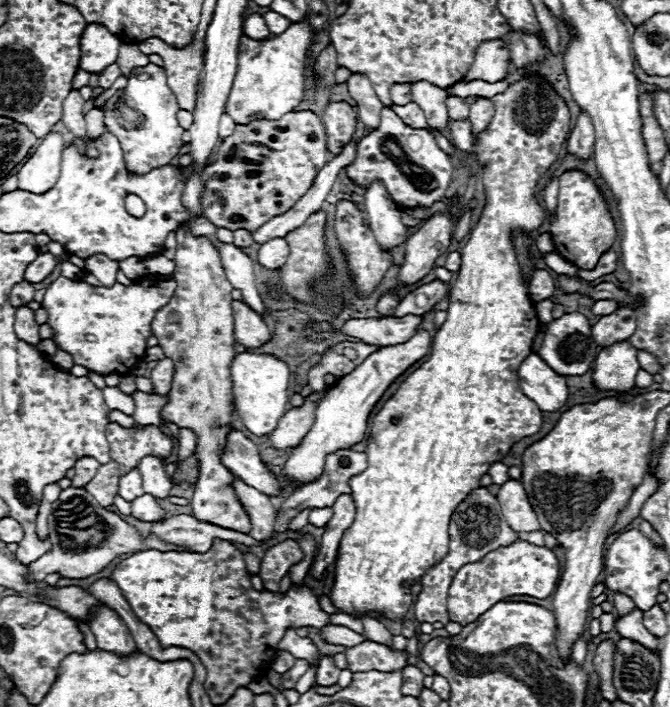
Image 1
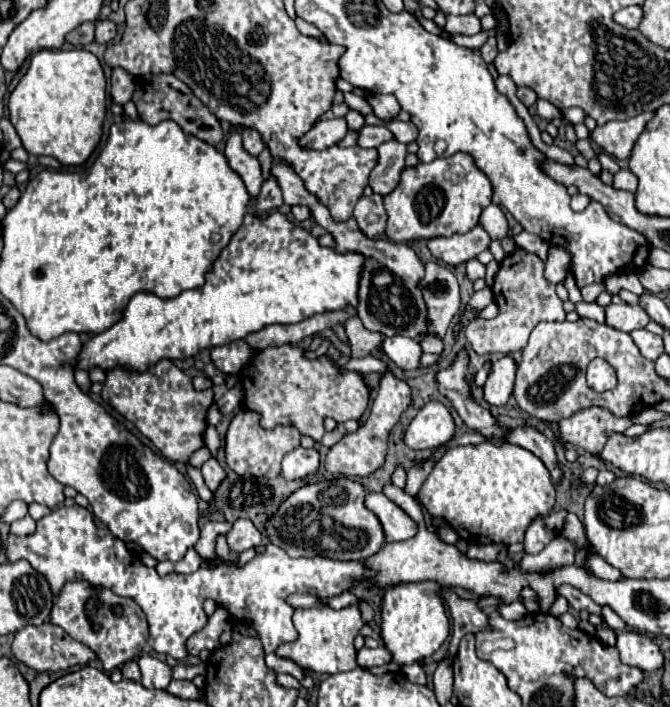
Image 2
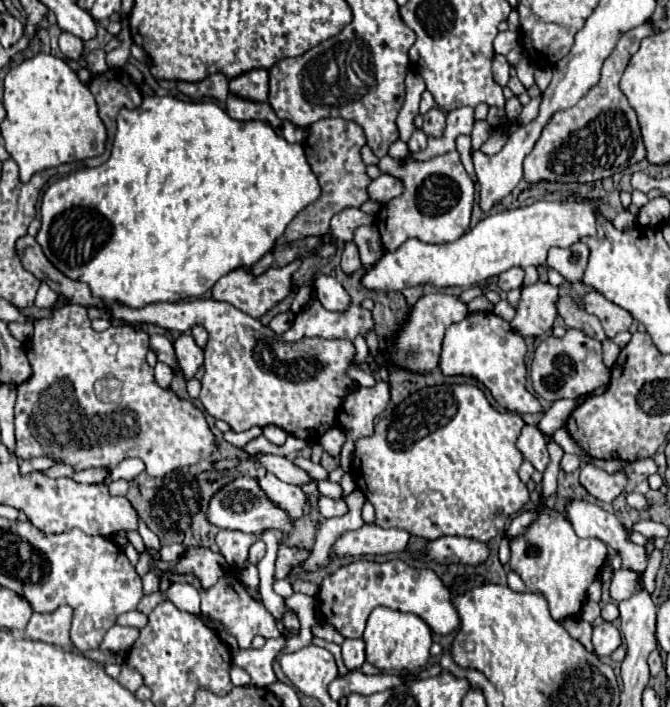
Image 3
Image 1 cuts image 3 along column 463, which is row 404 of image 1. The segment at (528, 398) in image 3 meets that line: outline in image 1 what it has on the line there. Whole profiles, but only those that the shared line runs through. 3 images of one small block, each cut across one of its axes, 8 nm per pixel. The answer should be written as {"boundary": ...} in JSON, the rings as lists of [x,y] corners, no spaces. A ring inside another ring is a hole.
{"boundary":[[[416,330],[414,336],[410,336],[406,342],[396,344],[396,346],[386,346],[386,348],[370,354],[364,360],[364,364],[360,364],[360,368],[356,368],[356,372],[336,380],[336,384],[326,392],[320,406],[316,408],[312,430],[292,450],[290,458],[286,460],[284,476],[292,482],[302,482],[302,484],[312,482],[324,470],[324,456],[328,456],[330,452],[336,452],[336,450],[350,448],[352,444],[358,444],[360,440],[364,440],[364,434],[368,428],[368,416],[370,416],[372,408],[376,406],[376,402],[382,398],[386,388],[400,374],[406,372],[408,366],[412,366],[414,362],[418,362],[422,356],[426,356],[430,352],[430,346],[432,346],[430,332]]]}

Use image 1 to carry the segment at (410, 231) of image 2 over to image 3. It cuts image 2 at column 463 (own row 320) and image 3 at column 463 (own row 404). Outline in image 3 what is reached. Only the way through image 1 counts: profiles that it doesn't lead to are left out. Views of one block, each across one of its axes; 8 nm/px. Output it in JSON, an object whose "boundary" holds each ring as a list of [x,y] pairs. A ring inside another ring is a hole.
{"boundary":[[[456,150],[448,152],[448,154],[442,154],[442,156],[436,156],[432,160],[426,160],[426,162],[414,162],[414,160],[410,160],[406,164],[400,164],[400,160],[384,156],[384,158],[380,158],[378,168],[382,172],[398,176],[404,182],[404,188],[406,188],[402,192],[402,196],[392,198],[376,214],[376,226],[380,230],[382,244],[384,244],[386,252],[396,252],[408,238],[418,238],[418,240],[428,242],[428,244],[454,242],[454,240],[458,240],[468,230],[470,214],[472,214],[472,204],[474,204],[474,182],[468,176],[468,172],[464,170],[464,166],[462,166],[460,156],[458,156]]]}

